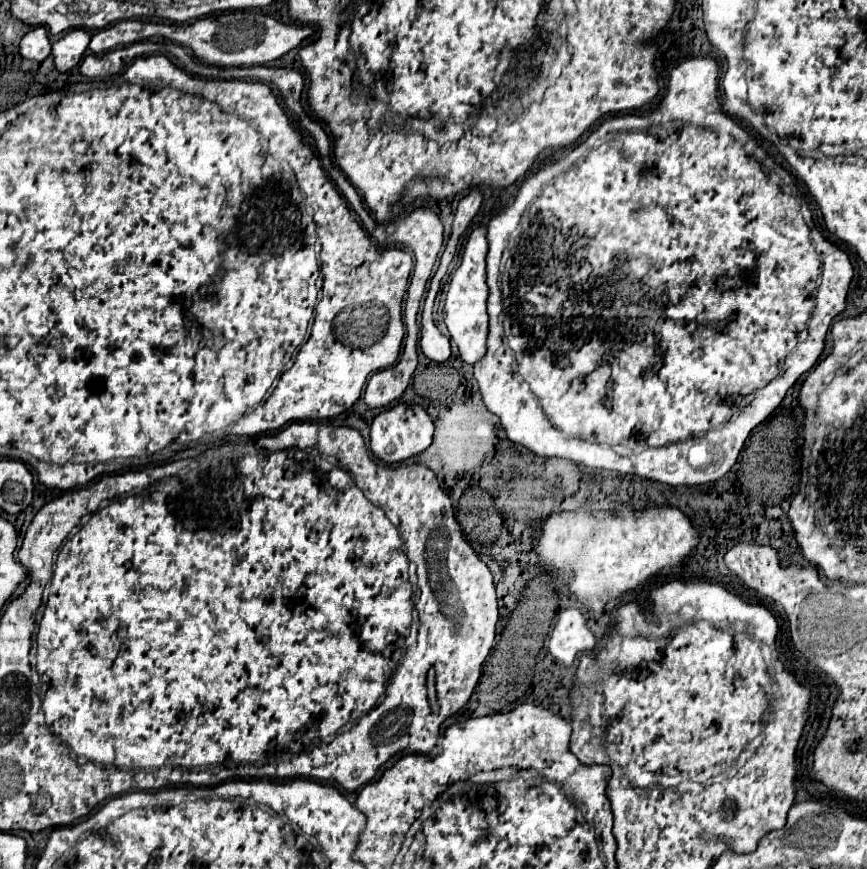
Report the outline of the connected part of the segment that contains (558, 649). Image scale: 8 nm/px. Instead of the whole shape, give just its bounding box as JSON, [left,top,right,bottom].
[548,606,596,666]

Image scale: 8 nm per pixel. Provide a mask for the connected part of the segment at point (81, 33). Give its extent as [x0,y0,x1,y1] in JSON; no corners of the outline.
[52,30,90,72]

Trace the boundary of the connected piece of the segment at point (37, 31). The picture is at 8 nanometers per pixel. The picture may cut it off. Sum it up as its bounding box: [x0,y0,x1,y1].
[20,28,50,62]

